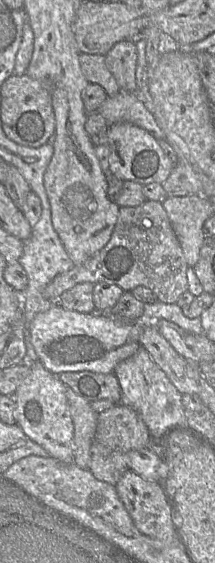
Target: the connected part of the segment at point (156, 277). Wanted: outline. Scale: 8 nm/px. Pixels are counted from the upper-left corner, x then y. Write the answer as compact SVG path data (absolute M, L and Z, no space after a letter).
M146 200L135 207L120 207L118 219L107 244L88 258L84 263L73 267L66 273L57 275L44 289L43 297L56 301L67 290L80 283L107 282L131 292L137 286L144 286L153 291L162 303L176 303L178 298L188 290L186 262L180 243L174 233L169 217L161 202Z

